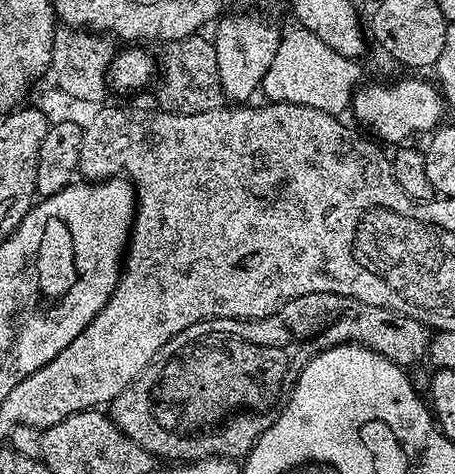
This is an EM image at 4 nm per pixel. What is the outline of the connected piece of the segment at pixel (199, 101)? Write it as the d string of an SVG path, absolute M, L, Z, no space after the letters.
M201 33L179 42L168 42L161 47L160 77L158 84L158 102L161 109L172 114L195 114L215 109L214 92L218 77L216 48L209 37L202 38Z

